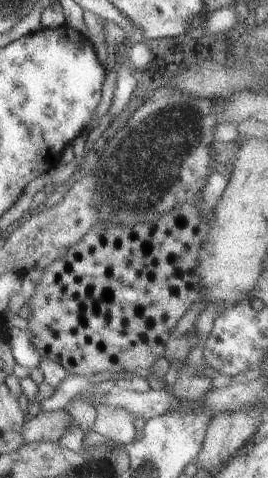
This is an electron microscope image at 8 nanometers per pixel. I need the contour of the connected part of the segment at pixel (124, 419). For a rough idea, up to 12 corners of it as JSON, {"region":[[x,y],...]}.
{"region":[[95,406],[93,432],[131,444],[134,420],[123,408]]}

